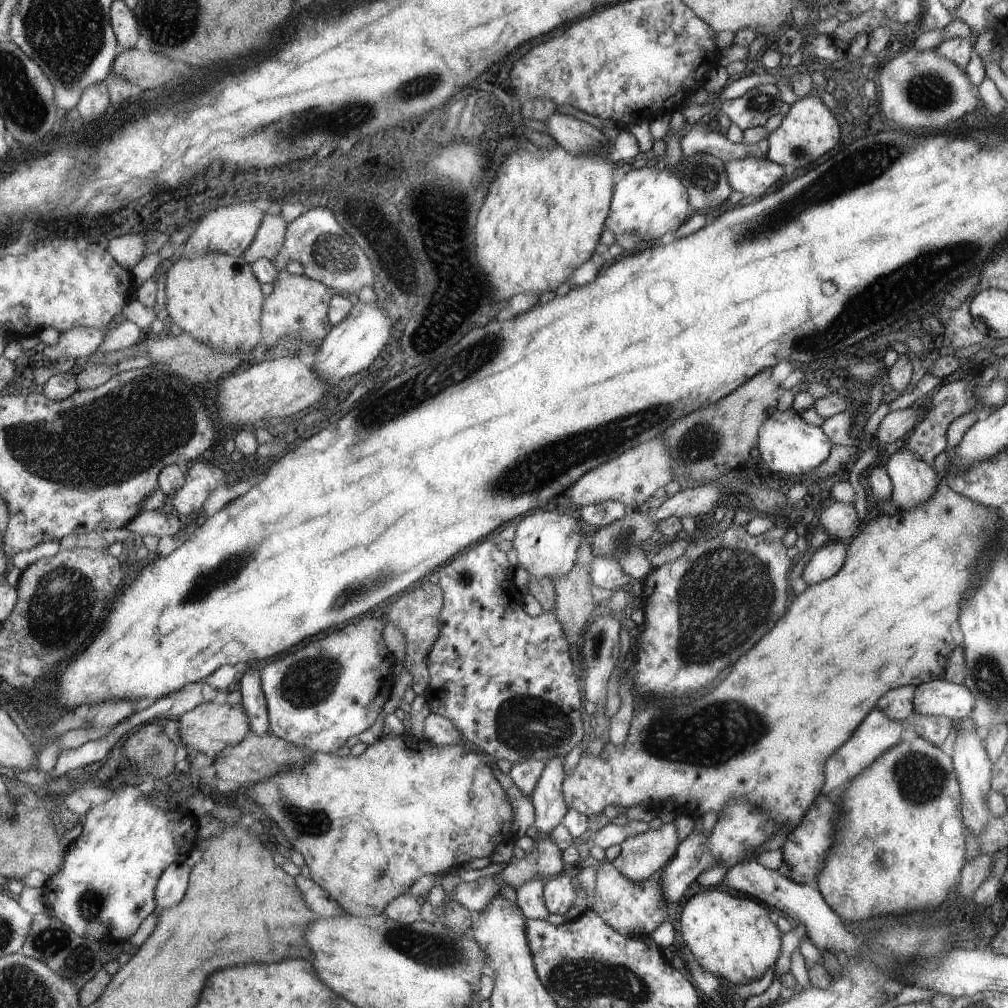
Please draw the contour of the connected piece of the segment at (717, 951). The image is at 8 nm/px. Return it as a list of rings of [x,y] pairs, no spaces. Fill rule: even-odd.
[[[704,890],[692,896],[682,912],[680,912],[679,934],[684,939],[684,944],[691,950],[698,964],[713,974],[716,978],[724,978],[732,984],[746,984],[760,980],[778,960],[780,956],[780,930],[768,918],[768,910],[762,903],[744,896],[732,896],[722,890]]]

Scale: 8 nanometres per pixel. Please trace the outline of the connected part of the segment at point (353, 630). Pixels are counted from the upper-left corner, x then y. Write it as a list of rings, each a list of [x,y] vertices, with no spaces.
[[[366,616],[354,624],[331,630],[326,636],[276,658],[261,670],[261,687],[267,700],[270,734],[310,753],[335,755],[348,738],[354,738],[379,719],[394,684],[394,656],[382,640],[384,620]]]

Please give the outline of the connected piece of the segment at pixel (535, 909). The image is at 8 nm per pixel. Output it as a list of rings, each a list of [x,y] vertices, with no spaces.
[[[532,879],[516,888],[517,905],[525,915],[526,920],[540,919],[546,921],[550,915],[543,899],[544,885],[545,882],[540,879]]]

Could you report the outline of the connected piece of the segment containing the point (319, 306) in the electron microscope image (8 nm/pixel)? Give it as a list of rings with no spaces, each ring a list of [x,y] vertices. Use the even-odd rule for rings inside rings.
[[[286,269],[278,271],[278,276],[273,282],[273,291],[266,295],[265,310],[262,311],[262,324],[264,338],[261,340],[260,351],[269,351],[287,335],[297,337],[304,343],[316,343],[326,338],[332,328],[329,320],[330,304],[332,298],[339,290],[330,288],[307,277],[295,275]]]

